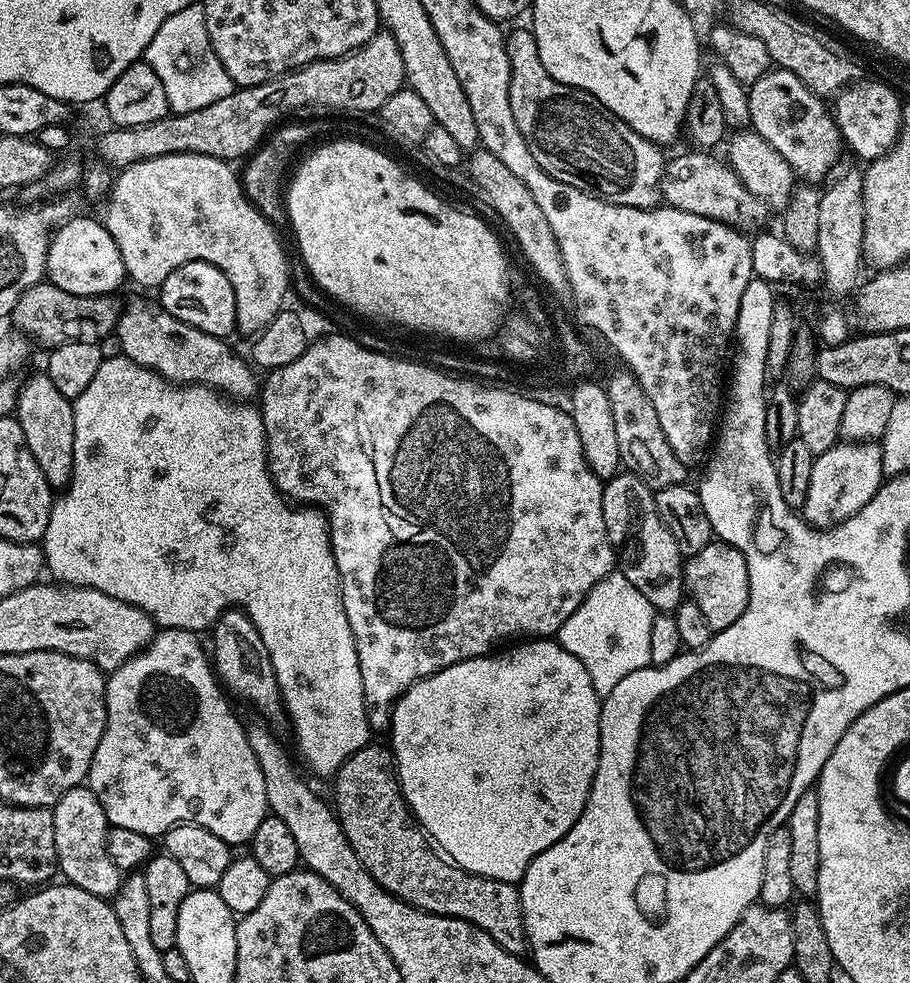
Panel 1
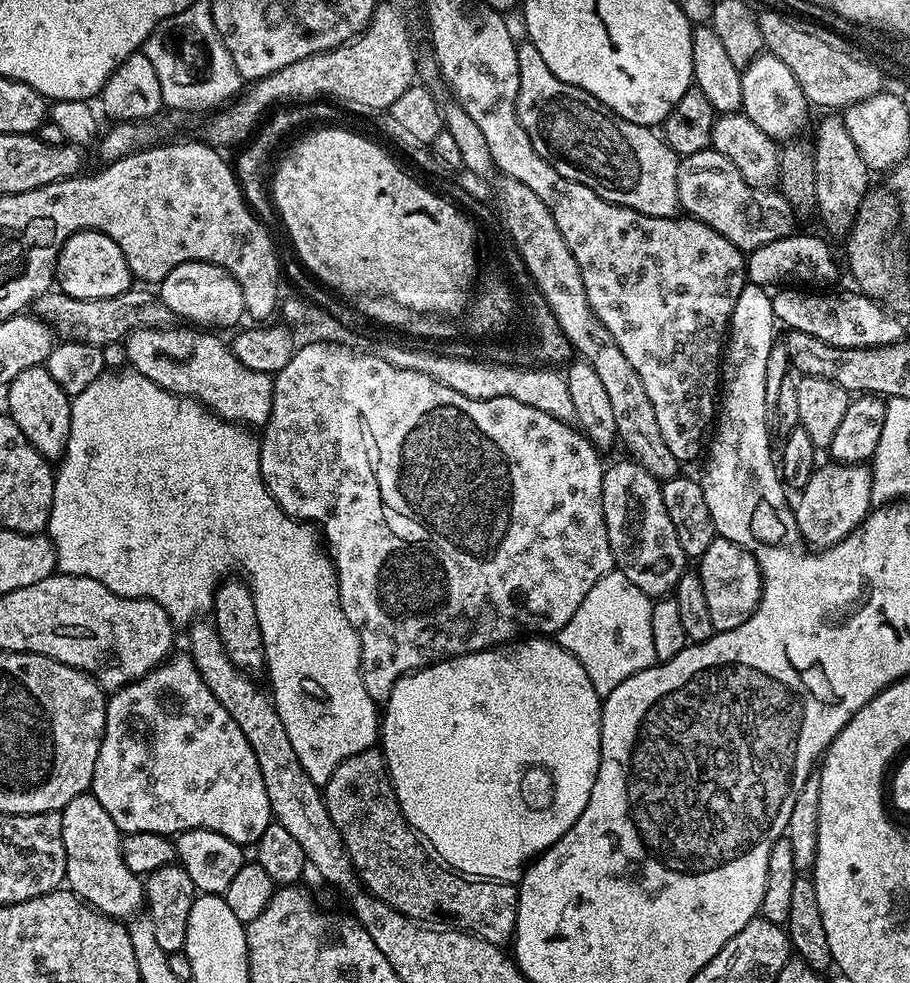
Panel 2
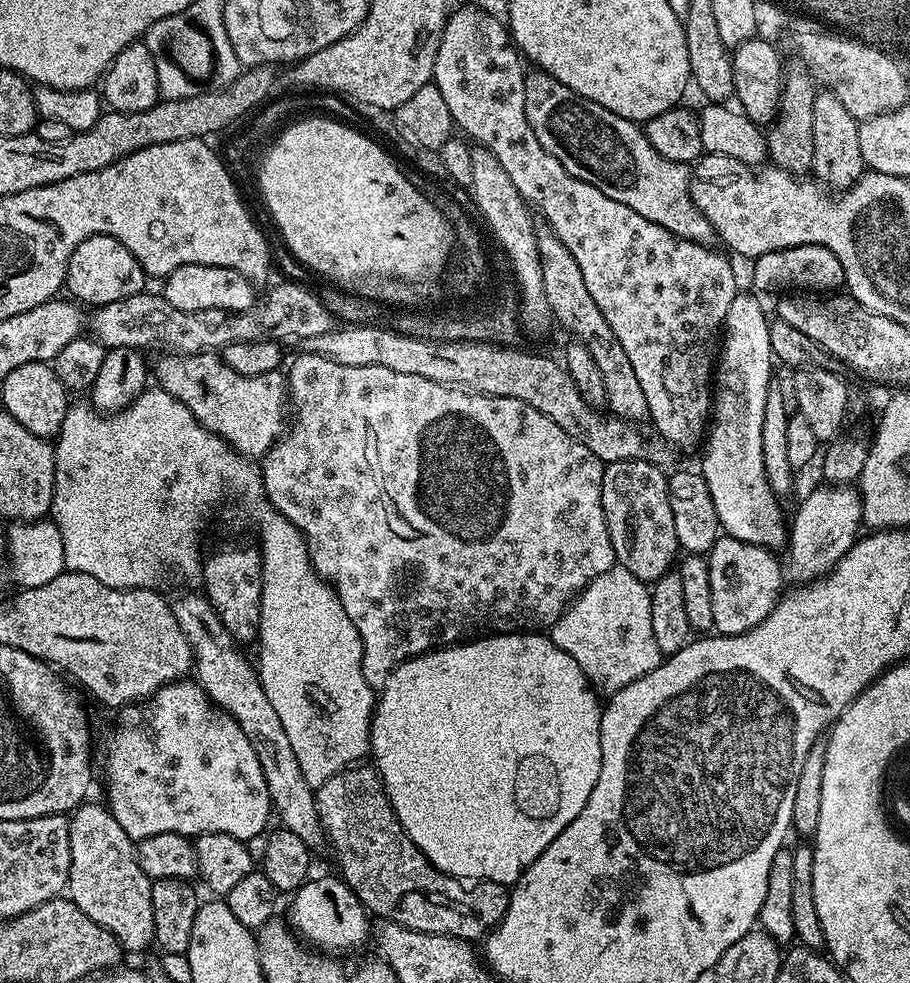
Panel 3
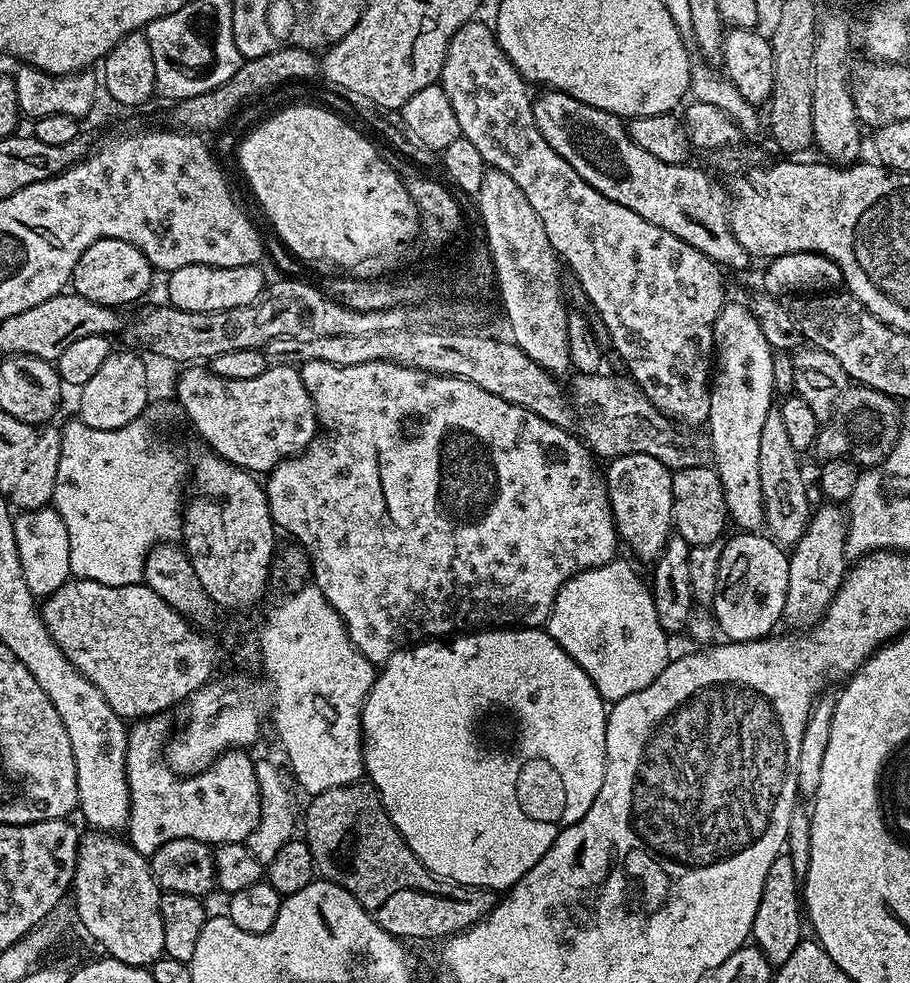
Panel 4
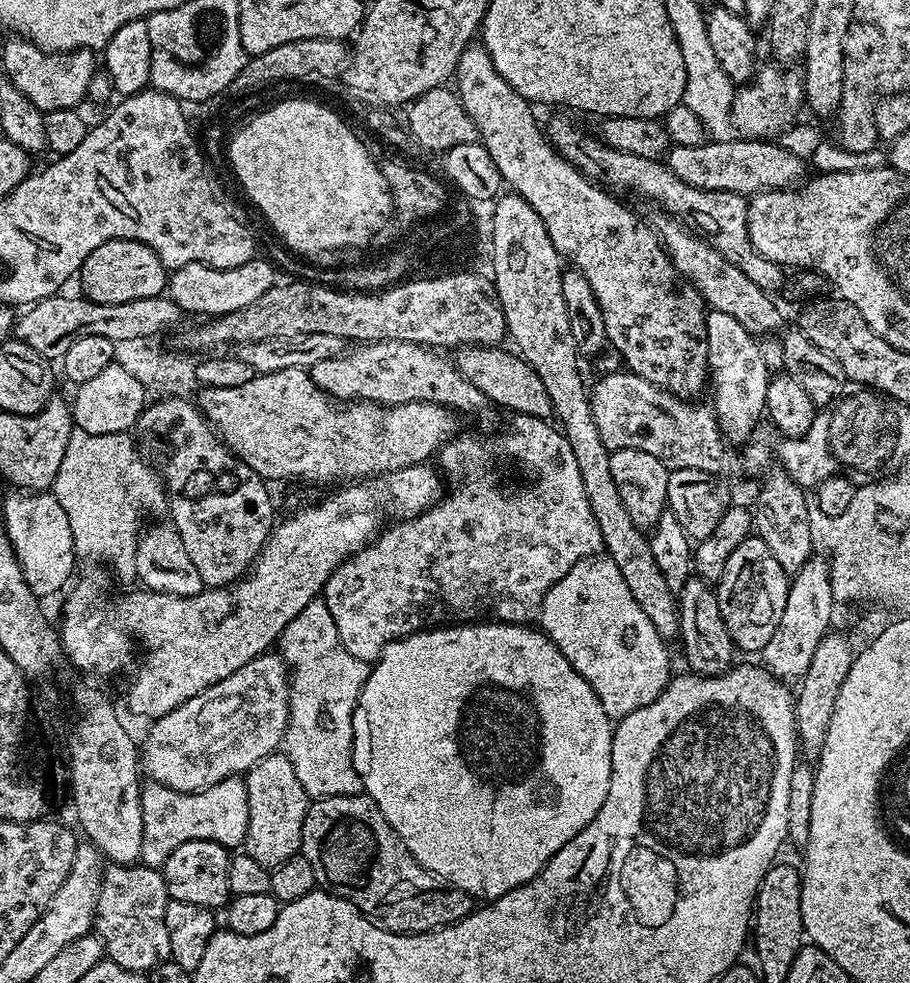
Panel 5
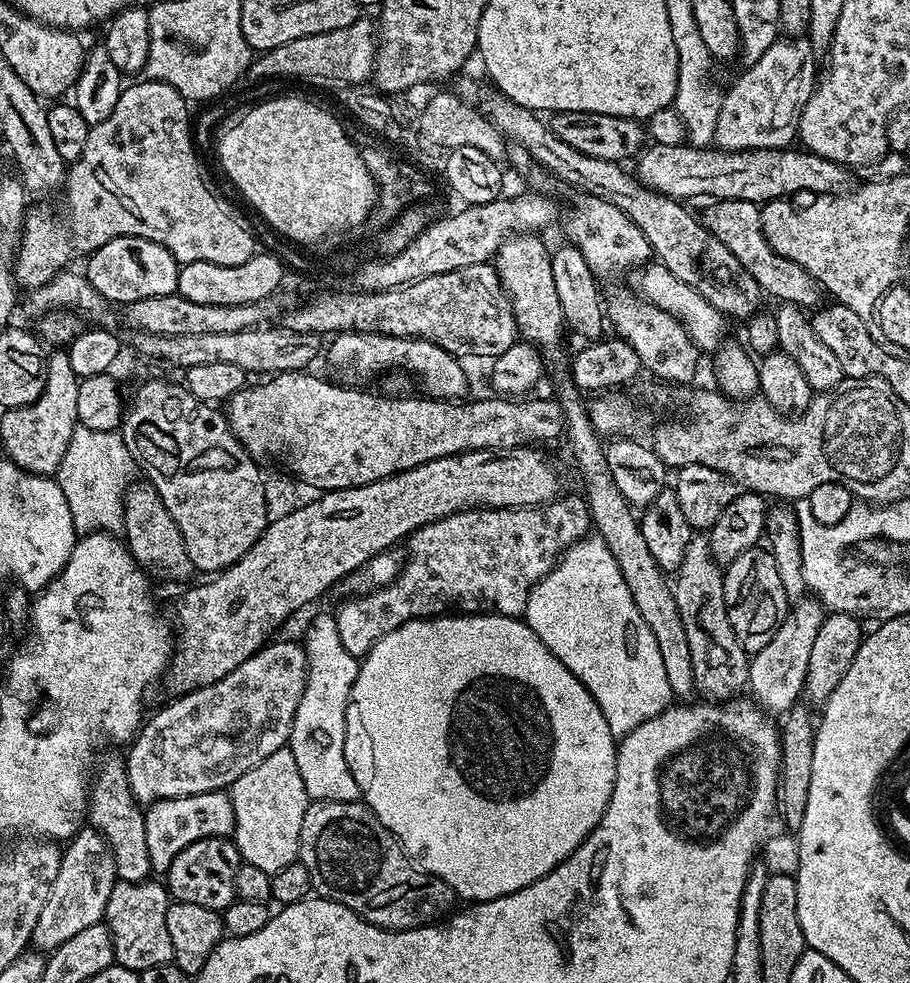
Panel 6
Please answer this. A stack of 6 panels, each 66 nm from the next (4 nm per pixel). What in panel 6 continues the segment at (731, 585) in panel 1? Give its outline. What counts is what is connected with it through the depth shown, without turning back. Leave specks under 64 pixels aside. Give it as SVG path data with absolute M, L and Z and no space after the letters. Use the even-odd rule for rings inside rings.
M757 546L738 554L732 564L727 565L727 575L740 588L729 587L726 595L728 597L728 613L730 614L730 626L734 626L734 634L738 634L738 642L750 654L762 650L766 634L771 633L778 623L778 615L772 608L764 604L785 603L782 581L775 569L775 559L767 547Z

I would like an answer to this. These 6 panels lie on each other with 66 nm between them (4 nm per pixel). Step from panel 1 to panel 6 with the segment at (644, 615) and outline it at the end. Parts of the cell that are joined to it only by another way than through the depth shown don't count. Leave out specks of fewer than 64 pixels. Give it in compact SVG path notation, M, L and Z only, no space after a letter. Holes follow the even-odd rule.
M589 534L582 540L571 544L563 556L556 561L550 574L546 574L532 588L523 619L542 638L542 642L590 690L594 702L602 710L613 736L623 738L630 730L642 726L650 718L669 707L673 699L670 684L667 682L666 669L662 664L662 654L658 651L658 642L654 642L654 634L650 634L650 626L634 606L634 598L628 589L626 578L614 560L599 534Z

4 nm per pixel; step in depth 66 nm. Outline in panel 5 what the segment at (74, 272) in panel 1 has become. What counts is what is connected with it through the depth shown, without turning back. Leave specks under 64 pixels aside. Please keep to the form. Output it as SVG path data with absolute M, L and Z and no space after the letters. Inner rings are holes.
M111 240L94 250L82 262L78 273L79 291L95 304L134 302L138 298L154 298L165 291L170 272L163 262L142 242Z

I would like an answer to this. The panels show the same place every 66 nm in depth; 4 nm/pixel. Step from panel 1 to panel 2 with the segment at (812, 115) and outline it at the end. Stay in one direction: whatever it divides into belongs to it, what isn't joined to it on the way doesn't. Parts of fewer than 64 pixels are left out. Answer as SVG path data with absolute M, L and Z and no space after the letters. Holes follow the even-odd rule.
M761 54L754 62L747 64L741 71L742 111L754 126L766 130L770 138L777 142L787 142L797 135L799 128L808 124L810 105L804 96L802 86L794 74L790 74L790 66L782 62L782 58L771 54Z

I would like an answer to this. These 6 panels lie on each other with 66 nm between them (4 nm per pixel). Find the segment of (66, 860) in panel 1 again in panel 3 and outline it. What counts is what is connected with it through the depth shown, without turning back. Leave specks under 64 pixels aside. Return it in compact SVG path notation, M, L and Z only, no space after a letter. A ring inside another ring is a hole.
M81 803L71 813L70 830L70 874L67 895L86 914L94 918L98 926L110 930L125 953L140 952L152 948L154 932L153 881L138 866L136 844L118 826L111 811L100 804Z

